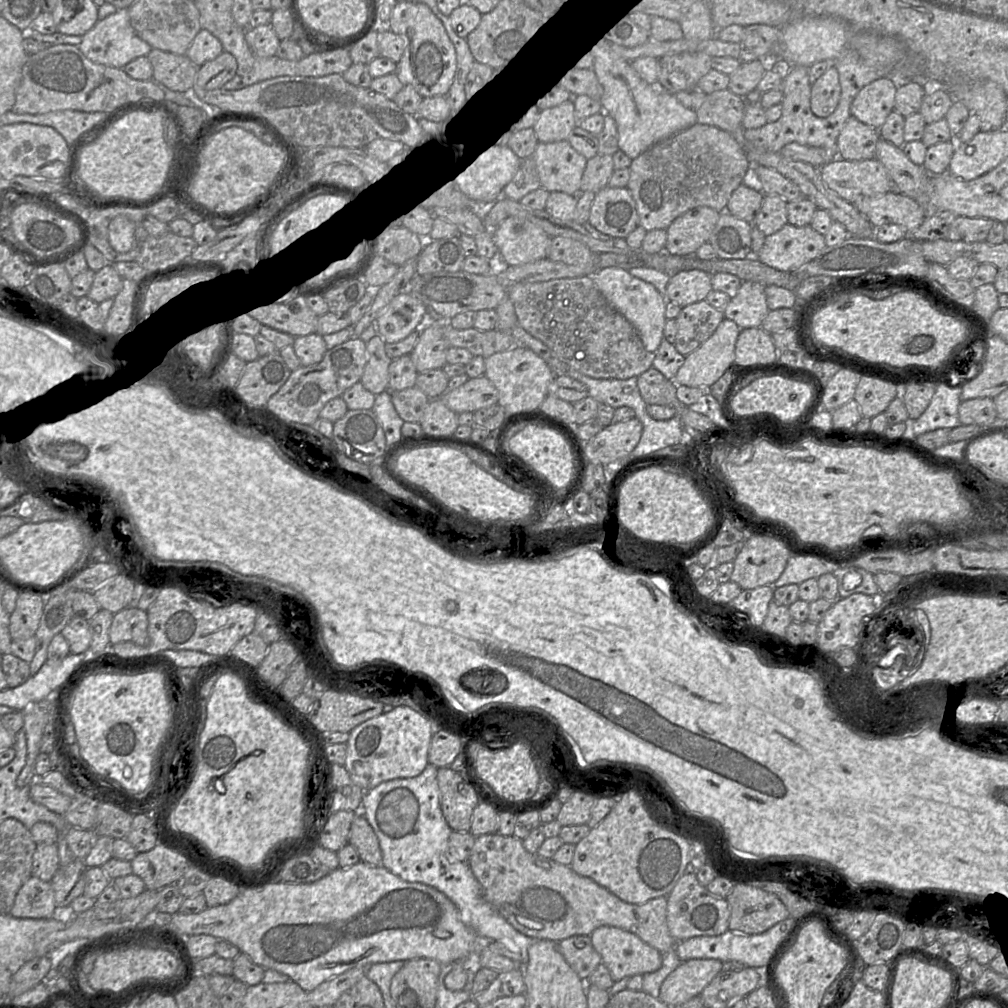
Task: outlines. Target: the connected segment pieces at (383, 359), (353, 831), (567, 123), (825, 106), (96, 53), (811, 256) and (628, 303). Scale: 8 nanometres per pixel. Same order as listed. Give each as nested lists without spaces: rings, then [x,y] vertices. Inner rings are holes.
[[[380,335],[367,342],[368,362],[360,382],[374,395],[388,389],[389,365],[392,359],[386,353],[386,342]]]
[[[360,811],[356,813],[348,834],[348,843],[358,852],[361,861],[372,866],[382,865],[378,838]]]
[[[574,98],[561,104],[544,109],[536,123],[539,142],[557,142],[567,140],[579,124],[575,117]]]
[[[831,65],[811,86],[811,111],[817,117],[826,118],[835,111],[840,97],[839,74],[837,69]]]
[[[128,8],[118,9],[82,36],[80,51],[94,63],[123,68],[153,49],[133,29]]]
[[[789,223],[776,233],[766,236],[763,247],[755,256],[763,264],[782,272],[796,272],[813,261],[826,248],[824,236],[810,225],[795,227]]]
[[[600,268],[591,277],[608,303],[634,326],[645,349],[656,352],[664,338],[668,298],[665,299],[651,283],[632,276],[628,270],[622,268]]]

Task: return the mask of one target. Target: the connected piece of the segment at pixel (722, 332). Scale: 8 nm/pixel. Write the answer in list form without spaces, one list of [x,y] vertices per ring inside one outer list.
[[[724,318],[714,333],[703,344],[685,356],[684,363],[675,376],[676,384],[708,389],[734,365],[735,345],[741,330],[735,322]]]

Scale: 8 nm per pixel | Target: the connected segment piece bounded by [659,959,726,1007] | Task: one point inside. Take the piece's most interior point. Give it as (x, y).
(688, 980)

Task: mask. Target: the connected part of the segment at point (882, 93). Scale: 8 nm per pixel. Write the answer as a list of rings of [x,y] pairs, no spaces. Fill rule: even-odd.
[[[880,78],[865,86],[851,104],[851,115],[879,130],[889,114],[895,110],[898,86],[891,78]]]

